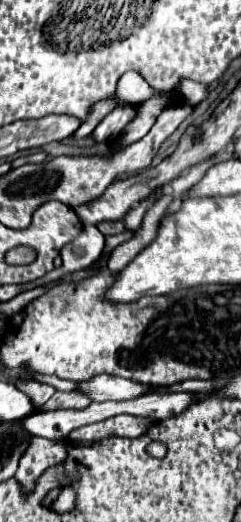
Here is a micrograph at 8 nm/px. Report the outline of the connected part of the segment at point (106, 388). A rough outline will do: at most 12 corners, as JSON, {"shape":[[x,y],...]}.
{"shape":[[95,376],[77,386],[95,402],[133,400],[155,386]]}

